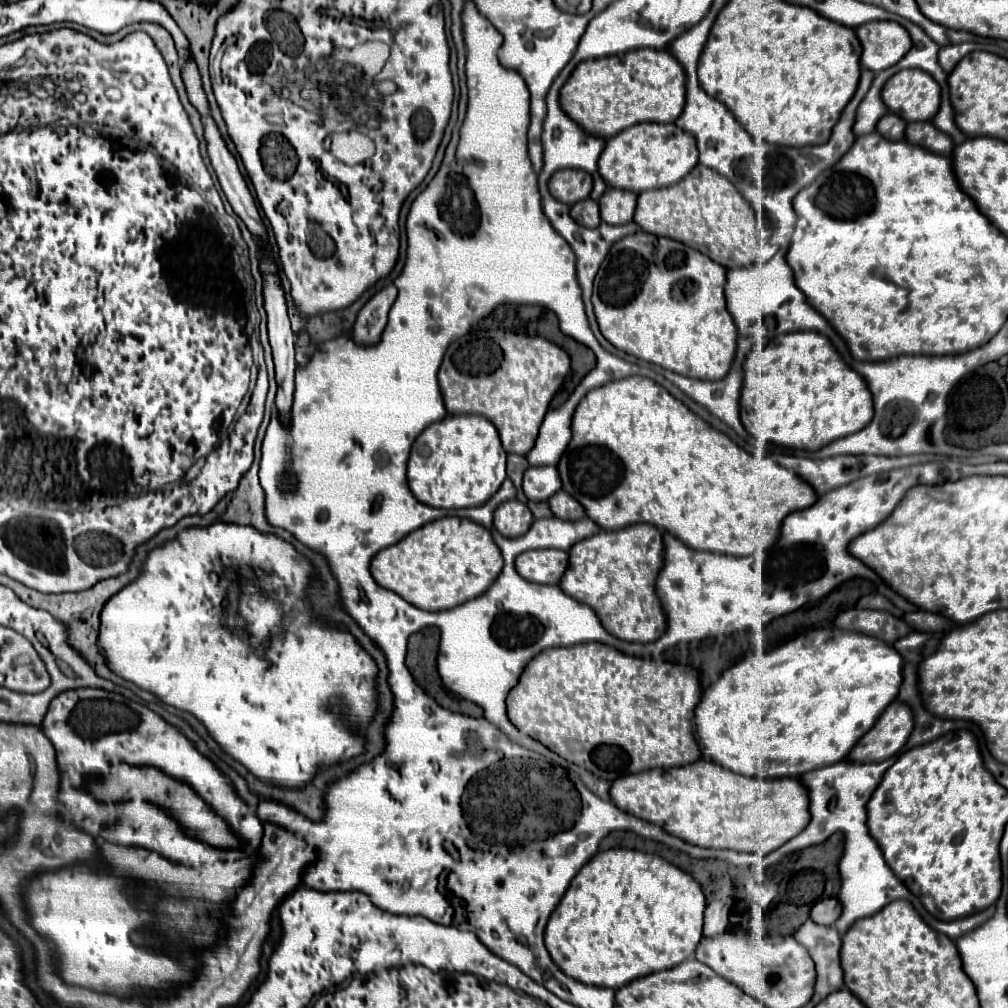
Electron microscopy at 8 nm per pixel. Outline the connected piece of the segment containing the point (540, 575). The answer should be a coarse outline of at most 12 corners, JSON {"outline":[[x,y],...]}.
{"outline":[[527,550],[515,570],[529,582],[557,584],[563,550]]}

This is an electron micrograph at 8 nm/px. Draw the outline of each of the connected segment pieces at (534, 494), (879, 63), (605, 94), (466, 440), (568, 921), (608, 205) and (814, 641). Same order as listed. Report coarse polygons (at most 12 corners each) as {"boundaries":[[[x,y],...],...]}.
{"boundaries":[[[555,466],[525,470],[523,492],[535,502],[561,490]],[[865,22],[855,32],[861,66],[891,68],[913,46],[897,22]],[[667,50],[577,64],[559,94],[587,134],[675,122],[685,72]],[[445,416],[411,446],[431,508],[485,504],[507,454],[483,416]],[[627,848],[593,856],[547,922],[569,978],[619,990],[687,960],[705,896]],[[607,188],[599,204],[605,224],[621,226],[633,220],[637,196]],[[809,630],[701,696],[701,758],[843,760],[897,698],[889,644]]]}

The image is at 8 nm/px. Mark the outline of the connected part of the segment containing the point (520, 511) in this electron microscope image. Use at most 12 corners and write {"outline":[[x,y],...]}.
{"outline":[[503,502],[493,514],[495,530],[507,538],[529,530],[529,508]]}

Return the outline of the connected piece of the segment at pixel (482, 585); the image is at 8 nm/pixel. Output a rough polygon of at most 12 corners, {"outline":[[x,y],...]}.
{"outline":[[433,520],[371,560],[375,582],[439,612],[501,574],[489,530]]}

